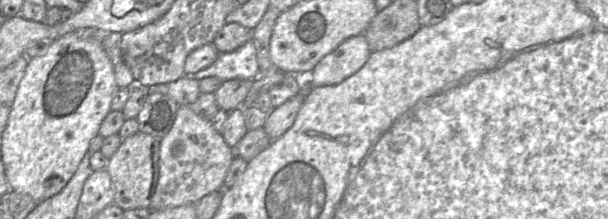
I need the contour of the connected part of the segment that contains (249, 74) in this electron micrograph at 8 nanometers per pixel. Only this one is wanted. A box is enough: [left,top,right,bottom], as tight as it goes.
[188,38,259,81]

